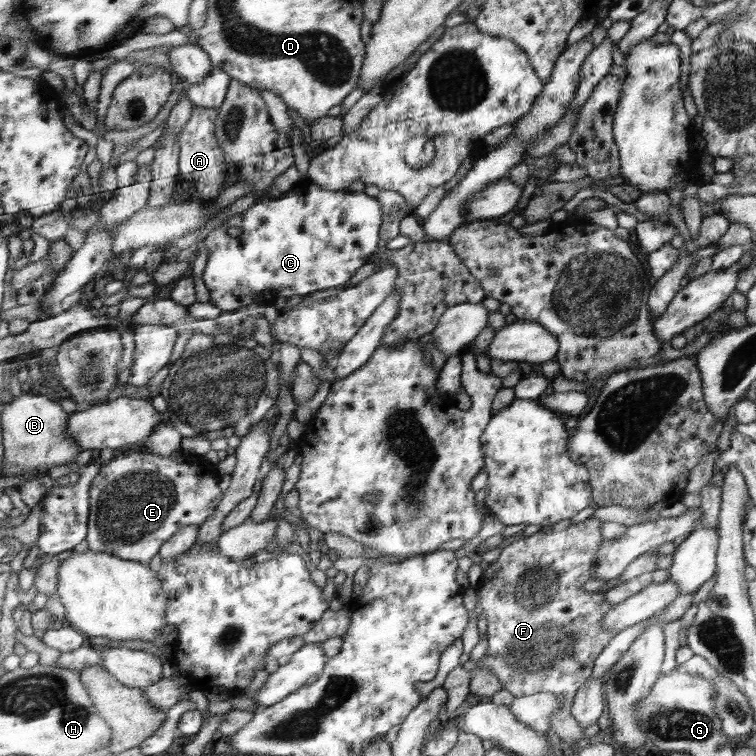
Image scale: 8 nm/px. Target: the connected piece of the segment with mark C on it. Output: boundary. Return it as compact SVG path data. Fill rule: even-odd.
M305 181L281 197L260 198L247 210L230 216L220 227L214 228L202 243L208 251L202 277L210 293L209 302L221 313L229 313L251 304L273 305L280 296L306 297L316 290L345 285L378 250L382 222L383 211L379 199L364 192L331 191ZM230 226L238 226L242 230L241 235L235 238L228 235L226 230Z

